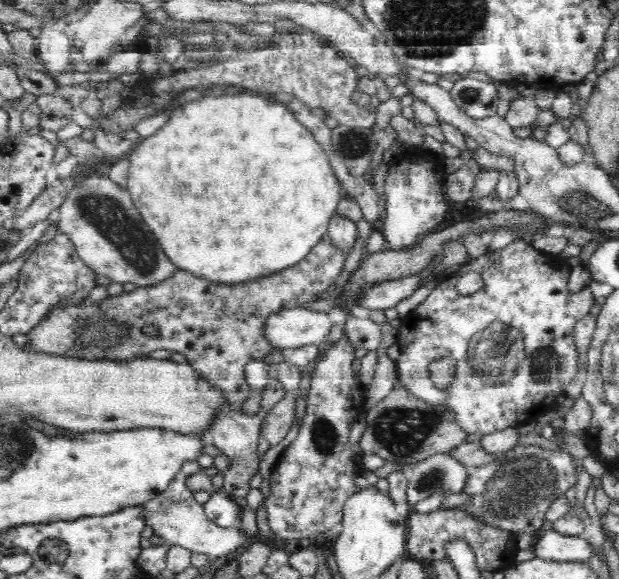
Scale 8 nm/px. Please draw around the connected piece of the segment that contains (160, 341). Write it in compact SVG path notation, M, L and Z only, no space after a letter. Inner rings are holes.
M321 239L311 252L298 264L276 272L274 275L264 276L260 280L252 280L242 284L216 284L205 280L190 272L178 270L172 277L151 285L148 288L137 287L130 292L122 292L117 296L108 296L100 302L92 302L80 309L56 309L40 329L33 329L27 333L28 341L21 349L31 350L32 353L50 353L72 358L88 358L91 360L110 359L116 361L134 358L148 358L148 354L156 349L168 349L171 353L182 353L200 379L208 384L220 388L224 392L226 403L232 409L240 410L242 403L250 397L252 388L246 382L245 367L252 360L264 360L267 355L278 351L268 343L264 336L264 321L270 313L280 309L304 308L308 303L320 299L322 293L331 291L344 265L346 253L338 249L328 239ZM146 325L154 325L159 329L154 337L140 333Z

